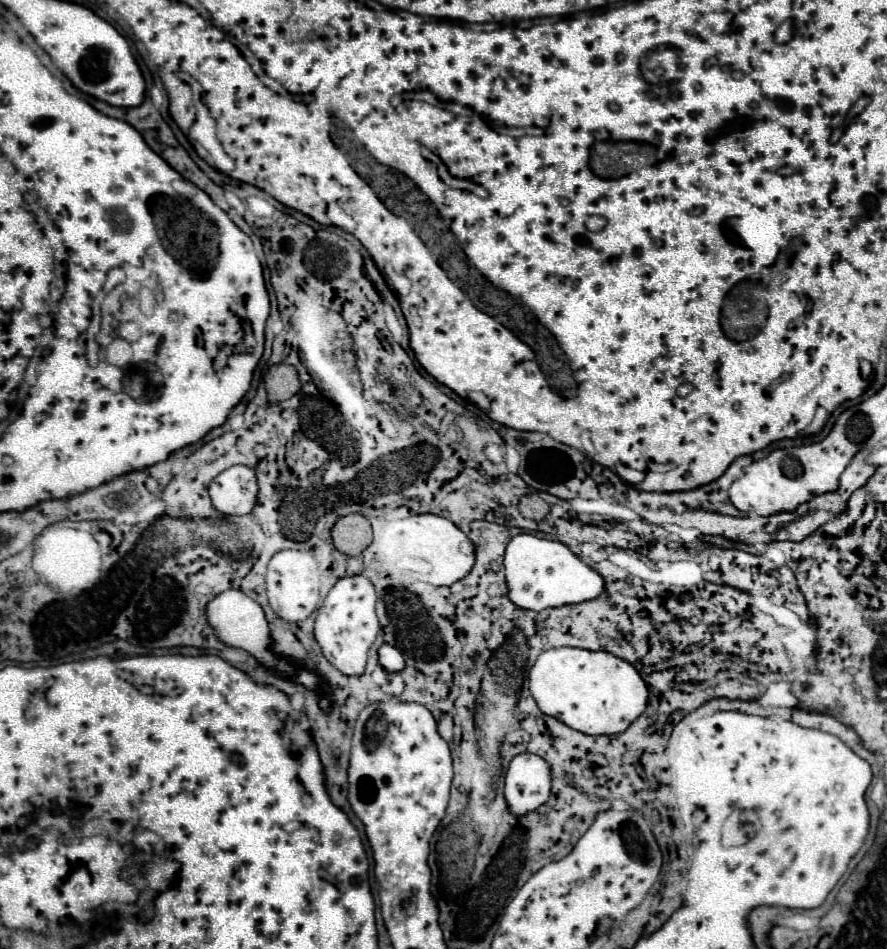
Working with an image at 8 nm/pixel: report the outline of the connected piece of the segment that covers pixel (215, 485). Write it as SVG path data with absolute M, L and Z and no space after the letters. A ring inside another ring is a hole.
M237 464L215 476L207 490L217 512L225 516L245 516L251 514L257 502L257 474L253 468Z

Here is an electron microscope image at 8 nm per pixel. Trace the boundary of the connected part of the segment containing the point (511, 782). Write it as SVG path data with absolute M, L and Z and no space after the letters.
M517 754L505 774L505 800L513 816L525 816L547 802L551 794L549 766L541 756Z

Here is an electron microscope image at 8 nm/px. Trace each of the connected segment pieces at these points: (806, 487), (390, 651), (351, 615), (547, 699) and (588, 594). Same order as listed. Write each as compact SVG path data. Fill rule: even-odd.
M835 428L823 438L823 444L809 444L809 446L793 446L783 450L773 450L763 460L751 464L747 472L735 480L729 488L729 498L737 510L745 514L757 516L771 516L781 512L795 512L799 504L809 502L813 496L821 496L827 492L835 492L839 488L839 452L855 452L851 448L851 436L839 436ZM797 460L803 470L797 470Z
M383 643L378 650L378 660L385 670L399 672L405 667L405 660L397 648L391 648L388 643Z
M351 576L341 578L331 592L327 594L323 606L317 612L315 620L315 640L319 642L323 656L343 674L347 676L361 676L365 672L365 660L371 644L377 638L379 622L375 616L375 588L371 580L365 576Z
M583 648L545 650L529 672L529 690L543 714L553 716L553 718L561 720L563 724L567 724L569 728L585 732L585 734L625 732L631 726L631 722L643 714L643 710L647 706L647 698L649 698L649 690L647 690L643 678L629 662L625 662L605 650L591 652L591 650L583 650Z
M517 534L511 538L505 550L505 572L507 572L507 596L523 610L545 610L565 604L579 604L595 600L603 594L603 578L577 558L565 544L555 540L537 538L533 534Z

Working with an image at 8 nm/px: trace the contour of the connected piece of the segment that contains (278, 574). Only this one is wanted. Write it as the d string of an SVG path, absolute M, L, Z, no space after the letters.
M281 550L267 566L267 596L275 614L287 622L305 620L319 602L319 572L317 562L307 550Z

